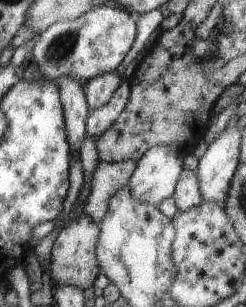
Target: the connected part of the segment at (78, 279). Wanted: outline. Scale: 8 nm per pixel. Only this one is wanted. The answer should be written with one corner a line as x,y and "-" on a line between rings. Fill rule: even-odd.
84,212
70,220
68,227
60,230
52,245
49,263
53,286
73,285
80,291
91,288
90,285
94,283
94,279
100,273
97,260
98,233
101,233
98,231
98,225
88,215
84,215

